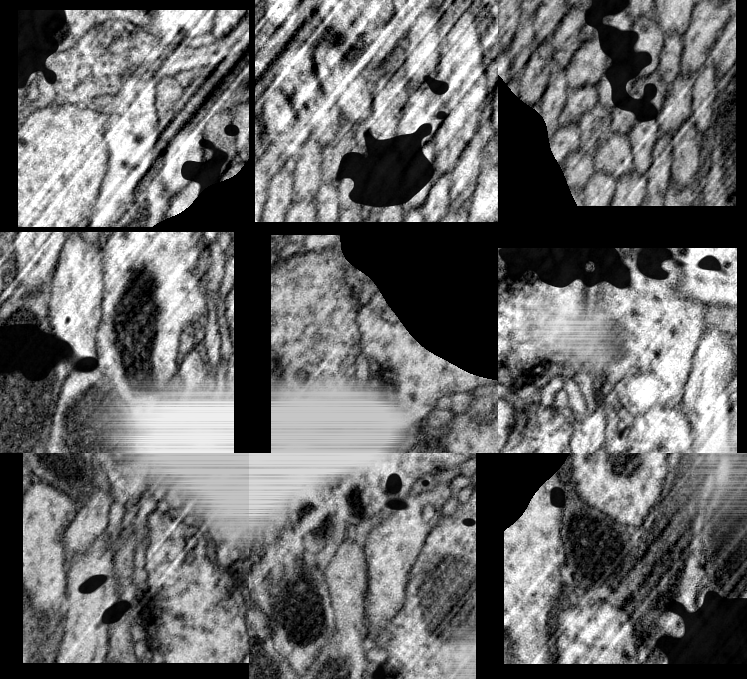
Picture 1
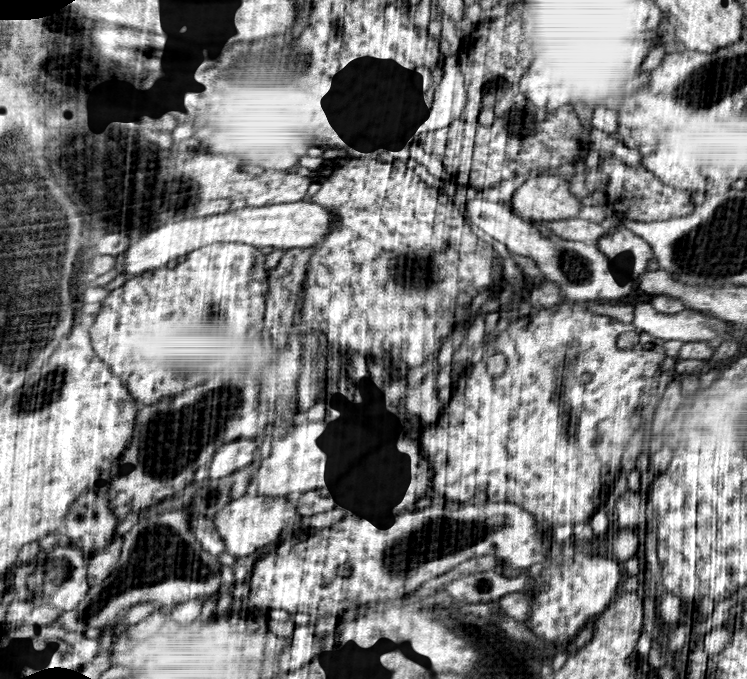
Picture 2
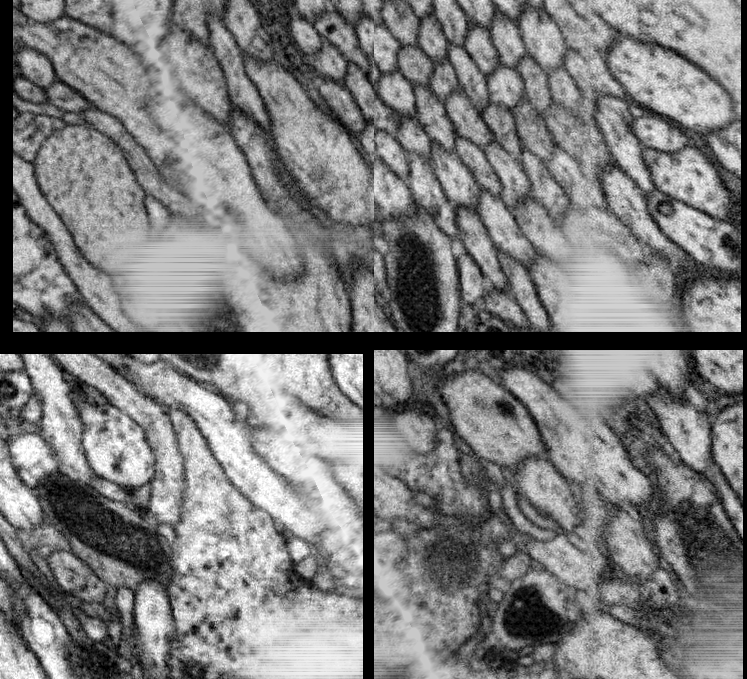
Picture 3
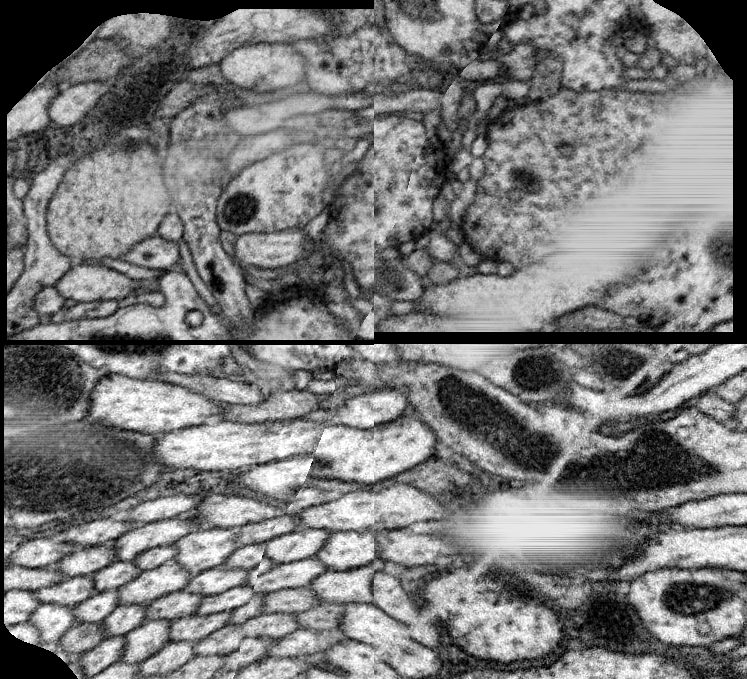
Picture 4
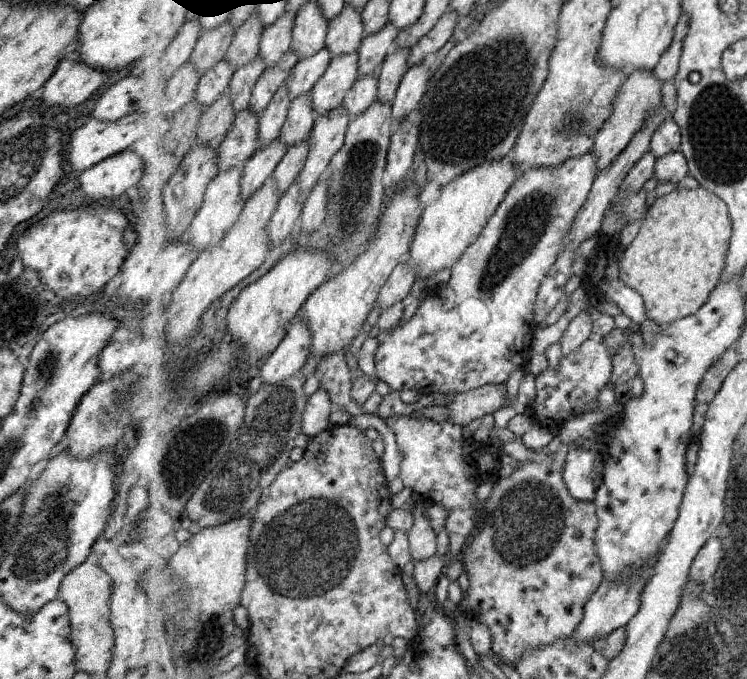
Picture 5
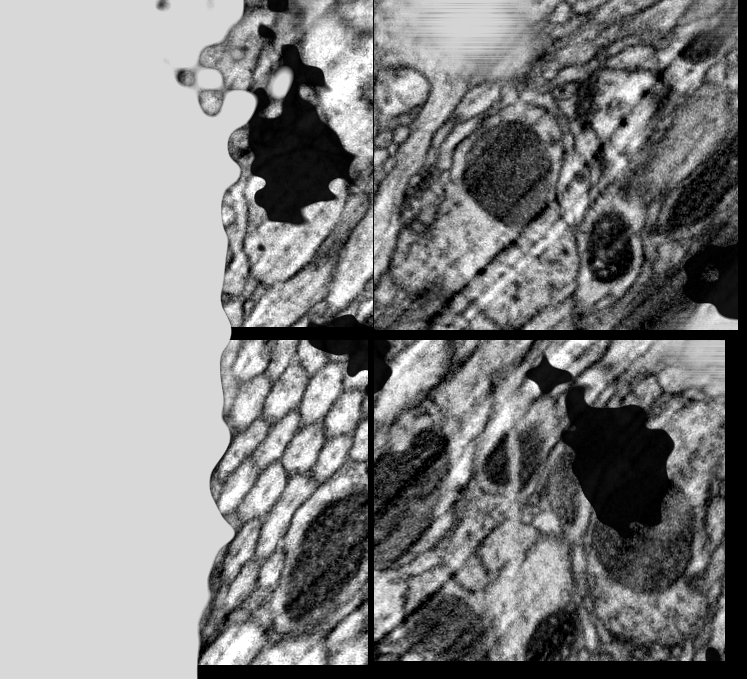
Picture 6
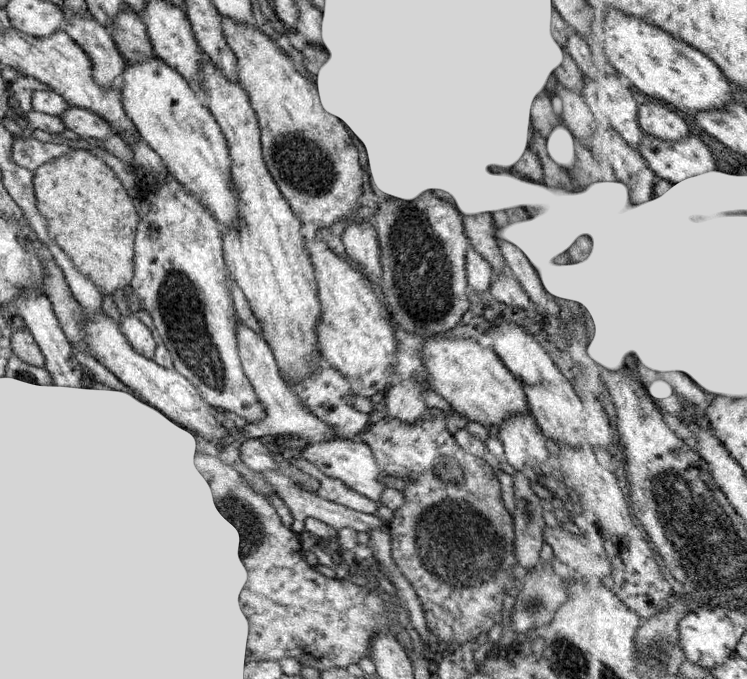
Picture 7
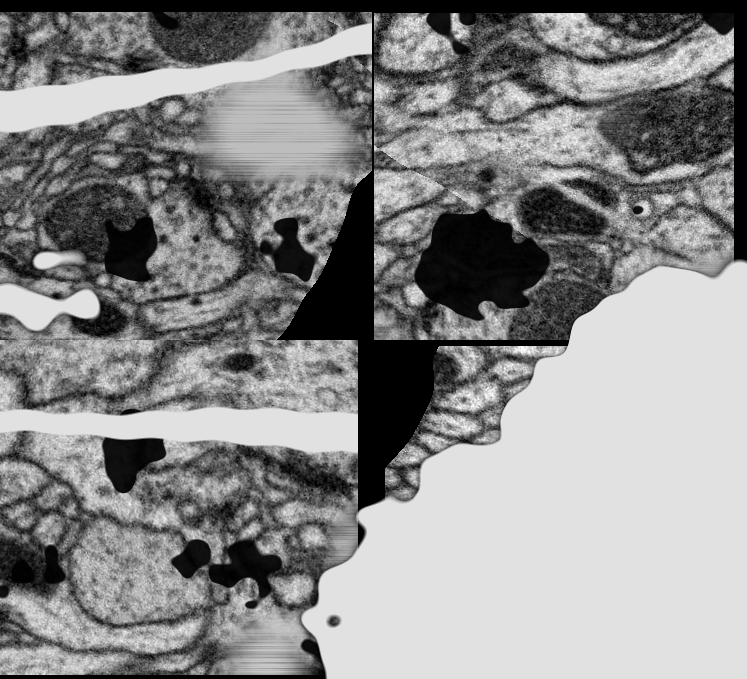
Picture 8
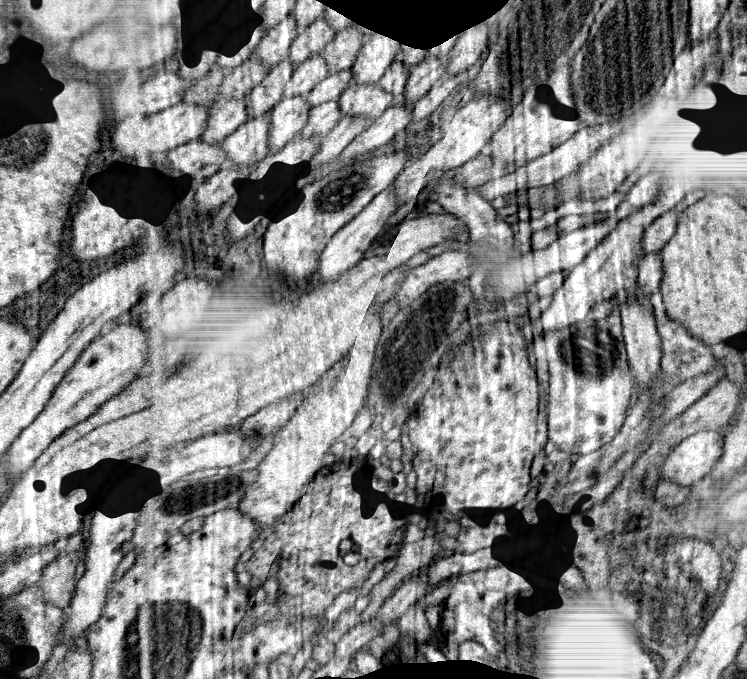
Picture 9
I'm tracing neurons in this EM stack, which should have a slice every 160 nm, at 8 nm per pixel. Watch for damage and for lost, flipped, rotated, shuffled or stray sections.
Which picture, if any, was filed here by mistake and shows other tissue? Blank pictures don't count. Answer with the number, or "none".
2

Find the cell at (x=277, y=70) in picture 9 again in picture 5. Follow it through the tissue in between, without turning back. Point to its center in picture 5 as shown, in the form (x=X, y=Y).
(x=242, y=144)

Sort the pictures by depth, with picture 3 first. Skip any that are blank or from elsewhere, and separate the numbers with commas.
3, 7, 6, 8, 5, 1, 4, 9

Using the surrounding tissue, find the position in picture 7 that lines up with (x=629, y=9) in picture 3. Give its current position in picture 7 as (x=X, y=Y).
(x=636, y=5)

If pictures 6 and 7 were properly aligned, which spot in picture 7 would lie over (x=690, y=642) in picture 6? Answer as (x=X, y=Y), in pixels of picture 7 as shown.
(x=412, y=642)

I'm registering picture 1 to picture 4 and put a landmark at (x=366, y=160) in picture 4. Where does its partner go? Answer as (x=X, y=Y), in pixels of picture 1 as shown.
(x=562, y=358)

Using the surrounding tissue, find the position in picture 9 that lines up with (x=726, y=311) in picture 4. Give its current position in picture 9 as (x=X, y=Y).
(x=119, y=607)

